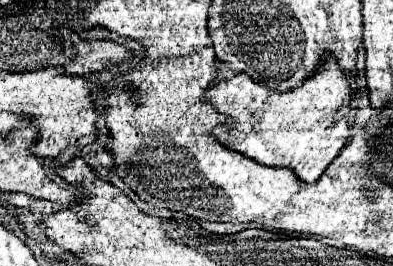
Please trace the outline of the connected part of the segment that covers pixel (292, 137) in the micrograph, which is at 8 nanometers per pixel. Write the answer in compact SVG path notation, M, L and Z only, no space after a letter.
M325 53L317 71L311 73L307 79L301 81L301 85L289 89L289 91L273 91L265 83L253 81L247 73L237 73L235 77L227 81L215 83L207 91L207 99L225 115L233 117L233 127L217 127L213 129L213 135L225 143L225 147L235 149L243 153L249 159L255 159L257 163L269 165L269 167L289 167L295 171L295 175L301 181L313 183L319 179L319 175L327 169L327 165L339 155L343 149L347 135L349 135L349 119L357 113L357 93L349 87L349 79L345 71L339 67L337 59L331 53Z

